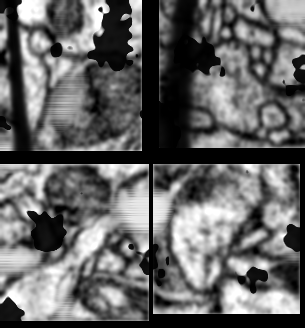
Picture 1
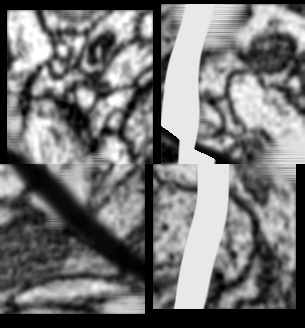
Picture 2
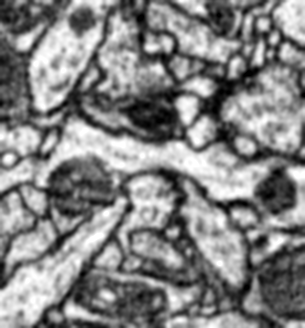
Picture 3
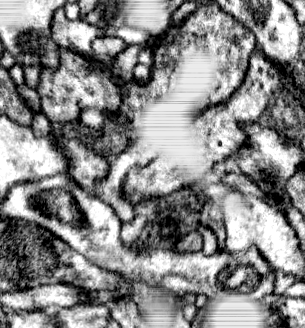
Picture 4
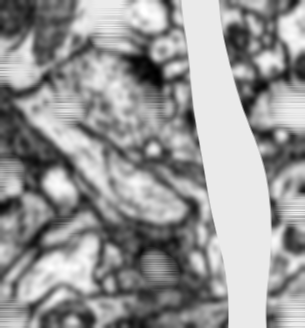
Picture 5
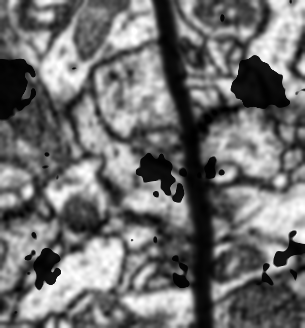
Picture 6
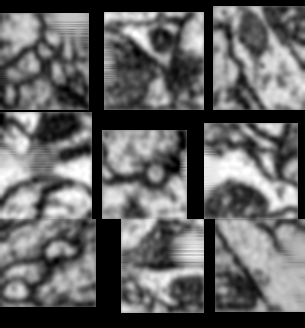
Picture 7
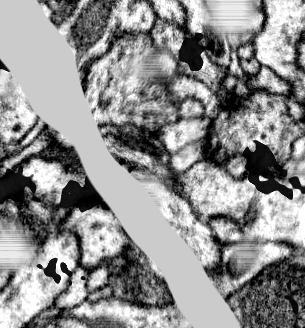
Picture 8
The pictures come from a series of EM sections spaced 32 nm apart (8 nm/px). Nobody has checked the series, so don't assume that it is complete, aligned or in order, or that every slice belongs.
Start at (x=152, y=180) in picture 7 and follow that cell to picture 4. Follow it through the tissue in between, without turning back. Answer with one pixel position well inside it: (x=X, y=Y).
(x=90, y=118)

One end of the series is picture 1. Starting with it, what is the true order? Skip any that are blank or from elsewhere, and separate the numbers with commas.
1, 3, 7, 8, 2, 6, 4, 5

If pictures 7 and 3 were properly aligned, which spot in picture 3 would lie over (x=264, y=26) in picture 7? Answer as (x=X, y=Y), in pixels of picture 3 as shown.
(x=71, y=9)

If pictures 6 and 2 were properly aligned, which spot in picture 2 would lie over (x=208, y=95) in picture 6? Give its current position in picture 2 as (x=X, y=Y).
(x=83, y=96)

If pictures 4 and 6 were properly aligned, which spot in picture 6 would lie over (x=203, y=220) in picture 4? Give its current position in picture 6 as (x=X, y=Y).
(x=149, y=262)

